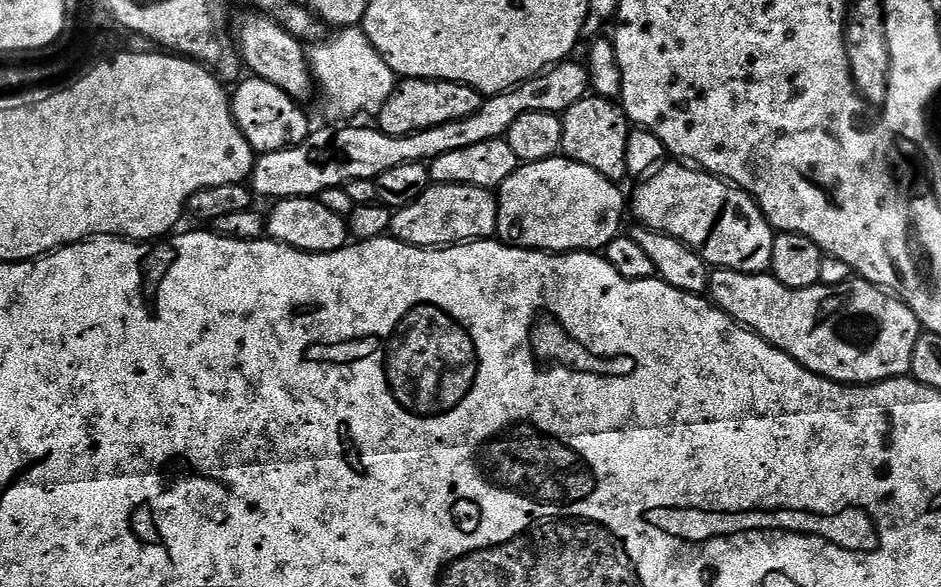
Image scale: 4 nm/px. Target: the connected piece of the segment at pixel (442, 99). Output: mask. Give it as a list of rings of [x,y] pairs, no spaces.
[[[404,78],[397,83],[396,89],[386,98],[378,113],[378,127],[381,132],[391,136],[405,136],[430,126],[442,126],[474,114],[482,103],[481,93],[470,86],[449,80],[414,80]]]

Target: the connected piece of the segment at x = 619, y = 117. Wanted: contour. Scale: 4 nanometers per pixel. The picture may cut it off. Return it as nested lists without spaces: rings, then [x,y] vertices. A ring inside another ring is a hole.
[[[589,94],[583,100],[574,102],[562,113],[562,142],[560,143],[560,152],[565,157],[582,166],[590,166],[590,170],[598,170],[607,180],[620,182],[628,176],[626,170],[626,142],[630,131],[630,121],[628,115],[624,113],[623,107],[611,99],[595,94]]]

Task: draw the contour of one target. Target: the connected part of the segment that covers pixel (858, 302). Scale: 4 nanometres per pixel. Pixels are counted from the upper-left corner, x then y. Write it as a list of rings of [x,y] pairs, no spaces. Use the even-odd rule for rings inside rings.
[[[718,268],[711,273],[710,276],[710,299],[717,308],[729,316],[731,320],[737,321],[749,328],[751,332],[756,332],[759,336],[771,342],[775,348],[781,348],[790,358],[794,358],[804,368],[809,368],[814,374],[825,376],[827,380],[837,380],[840,384],[878,384],[882,380],[898,380],[907,377],[912,371],[912,359],[914,358],[914,342],[918,342],[922,331],[920,325],[921,317],[910,307],[904,303],[899,296],[891,291],[885,290],[881,285],[874,284],[870,280],[863,278],[853,278],[842,282],[838,286],[826,286],[825,284],[815,284],[812,288],[803,288],[802,290],[794,290],[782,286],[782,282],[778,282],[770,274],[761,274],[759,272],[735,272],[729,268]]]

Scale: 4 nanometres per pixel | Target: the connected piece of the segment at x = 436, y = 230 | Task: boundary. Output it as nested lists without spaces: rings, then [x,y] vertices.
[[[432,184],[414,202],[392,213],[391,235],[406,244],[438,248],[487,240],[497,235],[497,197],[489,189],[469,184]]]

